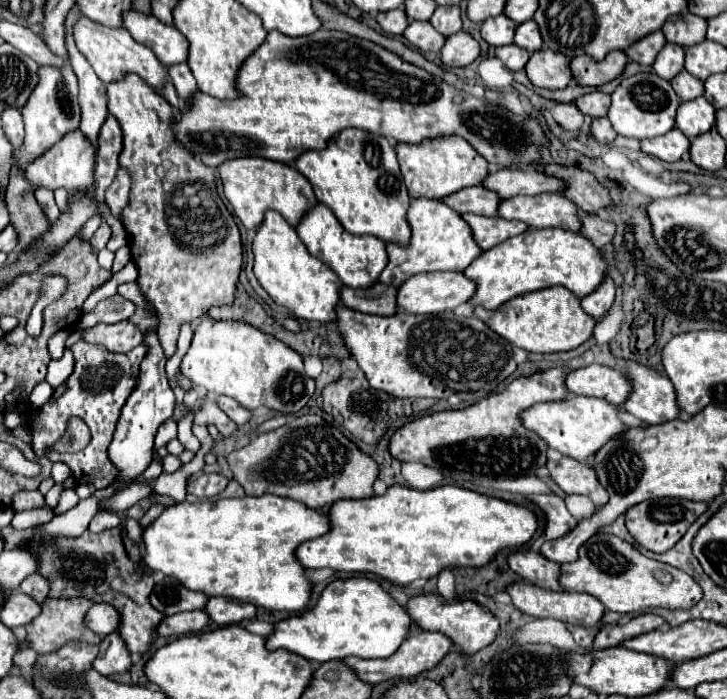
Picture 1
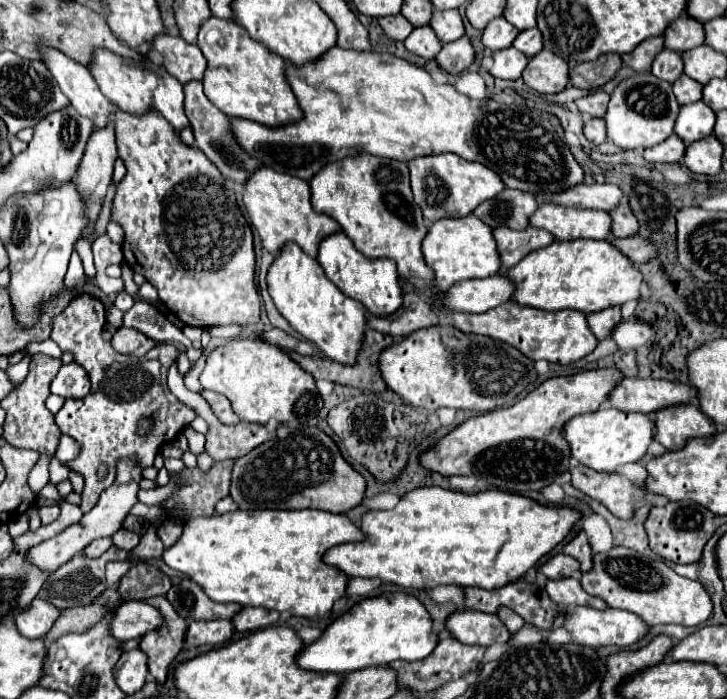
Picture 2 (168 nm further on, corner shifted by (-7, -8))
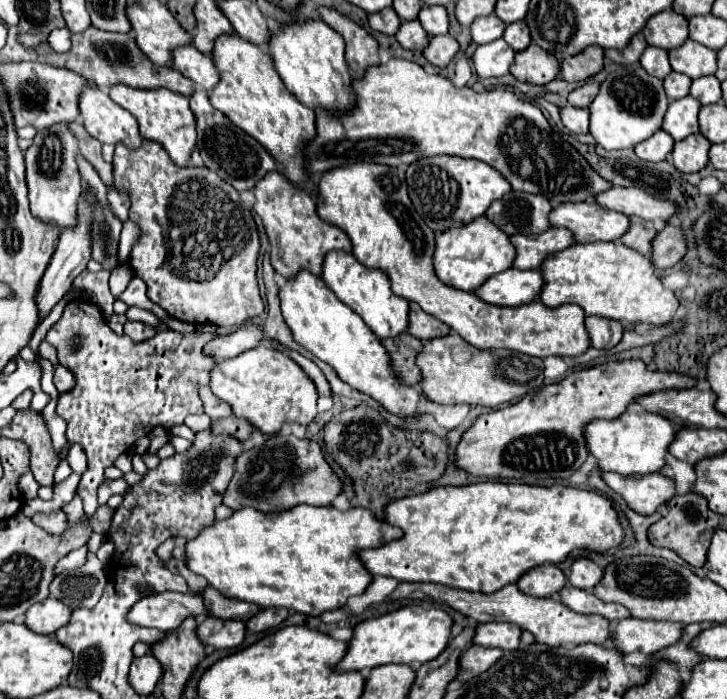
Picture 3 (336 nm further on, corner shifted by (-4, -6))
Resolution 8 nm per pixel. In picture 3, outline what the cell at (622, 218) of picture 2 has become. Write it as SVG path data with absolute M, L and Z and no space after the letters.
M629 217L629 229L625 235L621 235L621 243L629 249L635 249L643 253L645 257L651 257L651 239L655 237L655 225L651 221L645 221L641 217Z

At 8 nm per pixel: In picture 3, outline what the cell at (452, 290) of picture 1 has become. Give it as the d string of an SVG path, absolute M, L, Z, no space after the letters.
M501 271L493 277L489 277L483 285L473 289L473 295L477 295L481 301L491 305L525 305L535 301L537 293L541 291L543 279L539 271Z

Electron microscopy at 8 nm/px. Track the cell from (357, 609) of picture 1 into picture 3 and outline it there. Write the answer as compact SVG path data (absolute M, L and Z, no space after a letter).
M407 605L397 611L365 619L353 627L353 637L347 643L347 653L335 665L335 671L369 671L385 663L425 663L435 659L447 645L451 633L451 617L437 607Z

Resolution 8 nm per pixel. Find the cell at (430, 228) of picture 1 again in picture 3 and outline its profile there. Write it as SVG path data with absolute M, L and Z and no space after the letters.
M477 217L463 227L453 227L435 237L433 267L437 277L455 289L471 291L485 283L491 275L509 269L513 263L513 245L509 237L497 229L487 217Z

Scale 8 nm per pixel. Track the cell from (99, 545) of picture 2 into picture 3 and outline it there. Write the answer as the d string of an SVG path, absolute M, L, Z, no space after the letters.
M87 545L79 547L79 549L71 551L67 557L63 557L61 563L57 563L55 571L61 573L63 569L77 569L77 567L81 567L85 561L87 561Z

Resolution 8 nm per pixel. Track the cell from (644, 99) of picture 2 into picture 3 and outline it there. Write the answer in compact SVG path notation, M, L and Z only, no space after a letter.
M629 65L625 77L621 75L621 71L613 71L601 83L599 95L589 105L589 113L591 113L589 131L603 149L635 147L637 143L649 139L655 131L661 129L663 117L667 113L667 105L669 99L665 95L663 81L651 77L641 65Z

